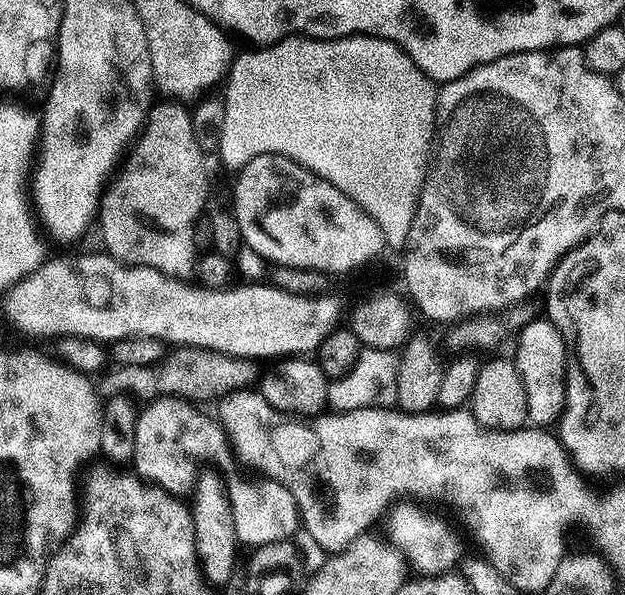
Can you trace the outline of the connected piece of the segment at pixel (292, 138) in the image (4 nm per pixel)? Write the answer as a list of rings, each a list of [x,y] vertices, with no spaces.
[[[284,37],[274,45],[262,45],[250,48],[250,53],[238,52],[233,58],[228,74],[223,82],[223,102],[226,114],[223,118],[222,138],[216,150],[216,156],[221,156],[221,161],[232,171],[240,171],[251,159],[255,159],[264,153],[279,155],[299,163],[307,171],[314,173],[319,179],[331,183],[331,187],[339,187],[347,199],[351,199],[379,227],[385,236],[386,246],[390,250],[404,250],[407,243],[407,235],[411,231],[411,219],[415,219],[417,200],[421,194],[421,188],[425,182],[425,173],[429,170],[431,150],[435,144],[435,126],[437,124],[437,89],[429,76],[407,56],[395,43],[391,43],[382,37],[337,37],[334,41],[320,41],[317,37]]]

